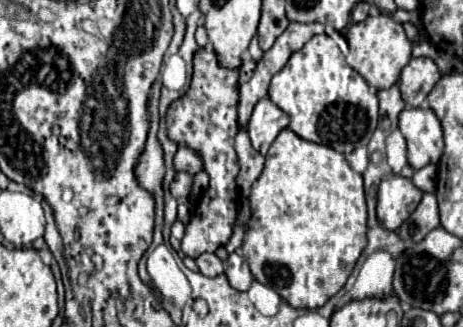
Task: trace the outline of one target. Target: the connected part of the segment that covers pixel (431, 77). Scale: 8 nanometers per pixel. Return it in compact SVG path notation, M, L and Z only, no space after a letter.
M413 57L401 71L399 89L409 107L419 107L431 89L439 83L441 69L429 57Z

